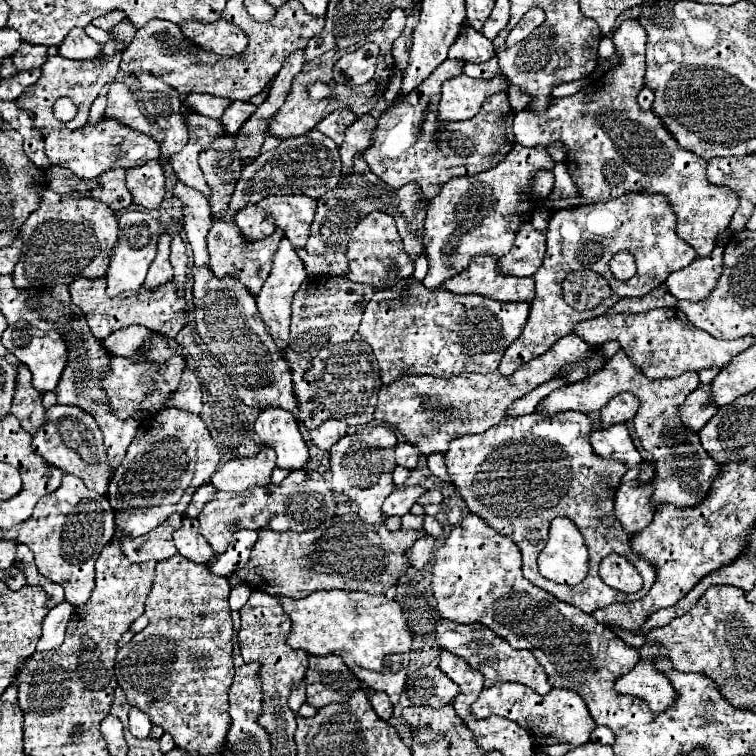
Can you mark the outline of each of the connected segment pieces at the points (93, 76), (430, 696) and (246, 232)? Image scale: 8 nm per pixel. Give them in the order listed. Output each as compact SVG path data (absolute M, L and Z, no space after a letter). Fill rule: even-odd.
M121 50L115 52L109 58L105 58L103 52L101 52L93 60L83 60L83 62L69 60L69 58L63 58L63 56L51 56L51 58L47 58L47 62L41 68L41 78L33 86L25 88L25 92L17 98L17 106L23 108L23 110L33 112L33 126L37 130L43 128L41 132L45 132L45 134L51 132L51 128L69 128L69 130L81 128L87 122L89 108L91 108L93 100L99 96L99 92L103 90L105 84L115 80L115 76L119 72L119 62L121 62ZM61 96L71 98L77 104L77 108L79 108L75 120L71 120L71 122L59 122L53 116L53 104Z
M423 666L407 676L405 694L413 706L443 708L453 702L459 688L437 666Z
M291 194L291 196L267 196L257 206L249 206L249 208L241 210L235 216L235 224L237 224L241 236L247 242L263 240L263 238L271 236L279 228L289 238L289 242L293 244L293 248L299 250L299 248L303 248L307 244L309 226L313 222L315 210L317 210L317 200L313 200L309 196L301 196L301 194L299 196L297 194Z

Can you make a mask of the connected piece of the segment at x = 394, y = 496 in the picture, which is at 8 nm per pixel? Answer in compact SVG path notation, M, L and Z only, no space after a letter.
M399 486L383 502L385 516L405 516L425 490L421 486Z

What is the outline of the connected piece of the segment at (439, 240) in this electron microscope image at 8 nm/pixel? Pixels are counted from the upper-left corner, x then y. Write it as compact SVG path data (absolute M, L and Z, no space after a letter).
M517 144L509 152L509 156L501 164L497 164L495 168L491 168L487 172L481 172L477 176L461 176L461 178L449 180L449 184L445 184L441 188L439 196L429 200L429 208L427 208L423 246L425 246L425 256L429 258L429 272L423 280L425 288L429 288L429 290L441 288L445 284L445 280L461 274L469 266L469 260L473 256L479 256L479 254L489 254L489 256L495 256L495 258L505 256L513 248L517 228L521 224L530 221L532 214L537 209L531 206L531 202L537 200L533 196L535 172L553 170L553 166L555 166L555 162L545 152L545 146L527 148L527 146Z

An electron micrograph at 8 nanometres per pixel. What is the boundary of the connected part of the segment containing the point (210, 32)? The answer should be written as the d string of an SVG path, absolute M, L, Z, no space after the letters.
M187 20L179 28L193 44L215 52L217 56L241 56L247 48L245 32L227 20L217 20L213 24Z

